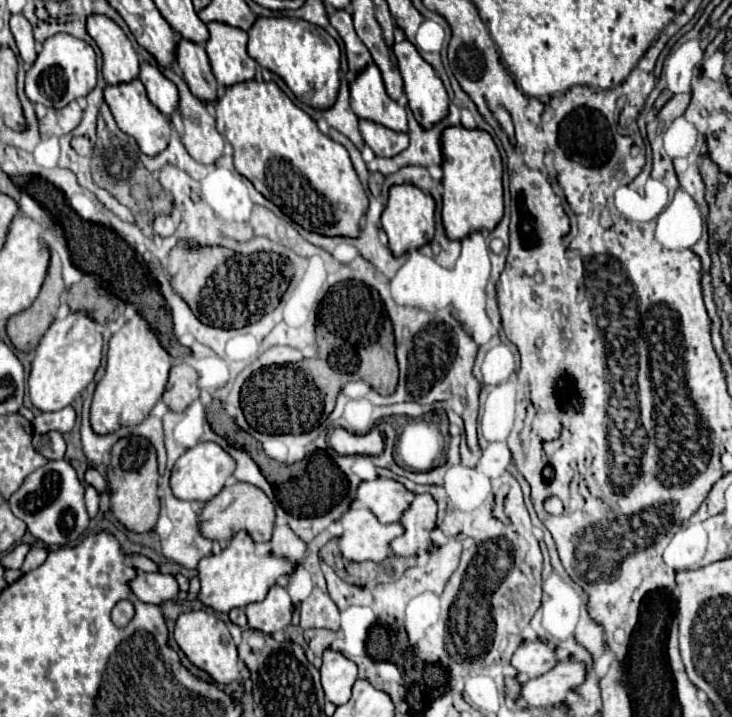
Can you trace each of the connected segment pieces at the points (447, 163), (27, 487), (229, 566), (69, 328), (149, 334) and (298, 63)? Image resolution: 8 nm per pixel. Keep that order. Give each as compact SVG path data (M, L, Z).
M448 126L442 136L444 148L444 208L442 220L448 238L462 240L474 230L490 232L504 214L502 206L502 158L486 130L474 128L468 130L464 126Z
M66 460L46 462L42 468L28 474L24 484L8 498L8 506L12 508L12 514L20 518L28 530L48 546L76 544L90 522L84 504L84 484L78 480L74 466Z
M240 530L220 554L210 554L200 560L198 576L202 586L198 598L202 600L202 604L214 608L216 612L230 612L236 606L248 606L252 602L260 602L280 576L292 572L290 560L272 554L258 556L254 548L256 548L254 540L248 536L248 532Z
M70 312L66 318L56 318L36 348L28 386L30 400L42 412L54 412L74 402L74 398L92 382L102 362L102 326L86 312Z
M136 314L110 338L106 374L96 386L90 408L90 420L94 432L108 434L118 430L120 426L140 424L150 414L154 404L162 398L170 368L172 368L170 354L162 348L150 324L140 314Z
M260 16L248 30L248 36L248 54L262 68L278 74L300 102L314 108L328 108L334 104L340 88L340 48L324 28L316 28L316 24L308 24L300 18Z

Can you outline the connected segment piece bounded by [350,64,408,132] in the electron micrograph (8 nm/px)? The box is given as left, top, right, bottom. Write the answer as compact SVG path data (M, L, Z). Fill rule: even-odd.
M376 64L360 70L350 82L350 106L358 118L378 122L396 132L406 132L406 110L386 94Z

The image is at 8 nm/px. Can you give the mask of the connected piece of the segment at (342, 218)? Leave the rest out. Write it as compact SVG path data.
M246 80L234 86L226 86L214 108L218 130L224 132L226 140L234 148L236 170L246 176L258 192L278 204L284 214L308 230L326 236L358 236L360 218L368 208L368 198L352 168L348 150L334 142L330 136L322 134L316 122L302 108L298 108L274 82Z

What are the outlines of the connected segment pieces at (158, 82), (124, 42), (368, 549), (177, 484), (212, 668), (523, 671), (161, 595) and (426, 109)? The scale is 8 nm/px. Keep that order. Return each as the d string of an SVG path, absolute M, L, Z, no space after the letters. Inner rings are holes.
M150 62L140 64L140 82L144 84L152 104L166 116L172 116L178 110L178 90L176 86L160 72L158 66Z
M92 14L86 30L102 52L102 76L108 84L130 82L138 76L138 56L124 30L108 16Z
M352 506L340 520L344 534L338 538L340 552L354 562L382 562L392 552L388 552L388 544L404 534L404 526L400 522L380 524L368 508Z
M200 442L194 448L186 450L178 462L172 468L172 476L170 476L170 486L176 498L180 500L200 500L200 502L208 502L210 498L214 498L226 484L226 480L232 476L232 472L236 470L236 460L216 442Z
M208 610L182 612L178 616L178 620L176 620L174 640L178 642L178 646L182 648L182 652L188 656L188 660L192 664L196 664L198 668L206 670L216 682L232 682L232 680L238 678L240 670L238 670L236 644L232 642L228 626L218 616L214 618L214 612L208 612Z
M534 640L520 646L512 656L512 666L518 668L520 676L536 678L546 674L558 664L554 648L544 640Z
M156 572L156 574L140 574L130 582L132 592L138 596L138 600L148 604L162 604L166 600L174 600L180 592L180 586L174 576Z
M404 38L402 42L394 42L392 50L398 58L398 66L400 66L400 72L404 78L404 92L408 94L408 106L414 112L414 118L424 128L430 128L440 118L444 118L448 112L448 96L442 86L442 80L436 76L436 70L416 52L416 46L408 38Z

